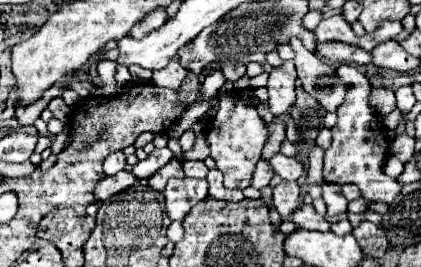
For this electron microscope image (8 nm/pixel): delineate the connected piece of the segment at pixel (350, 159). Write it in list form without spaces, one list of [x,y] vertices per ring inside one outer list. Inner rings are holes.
[[[341,65],[337,69],[337,77],[343,83],[347,83],[347,95],[345,95],[345,103],[337,109],[339,121],[333,127],[333,143],[325,151],[323,177],[327,183],[337,183],[337,185],[355,183],[367,201],[391,203],[399,195],[401,185],[383,173],[385,151],[389,145],[387,145],[385,131],[381,129],[375,111],[367,103],[369,81],[361,71],[357,71],[351,65]]]

